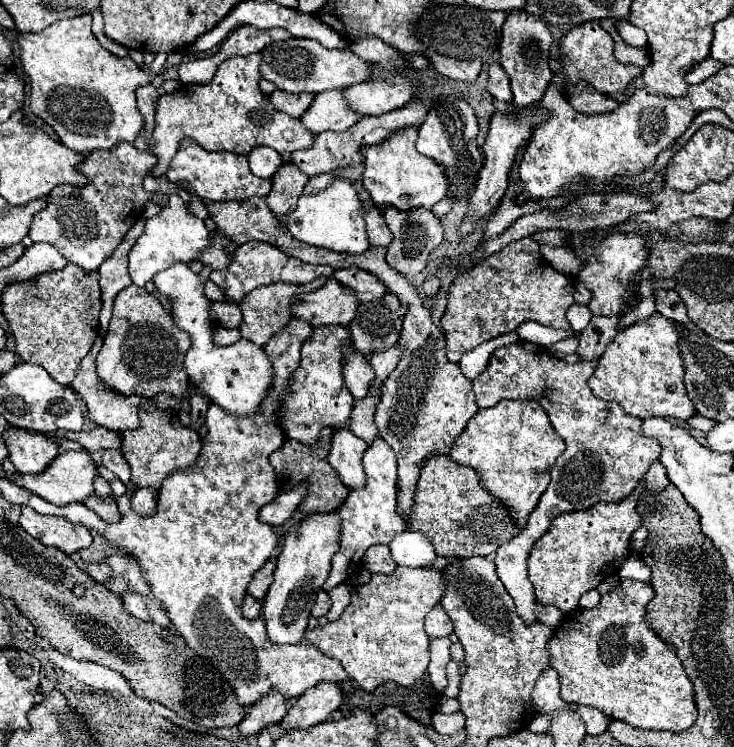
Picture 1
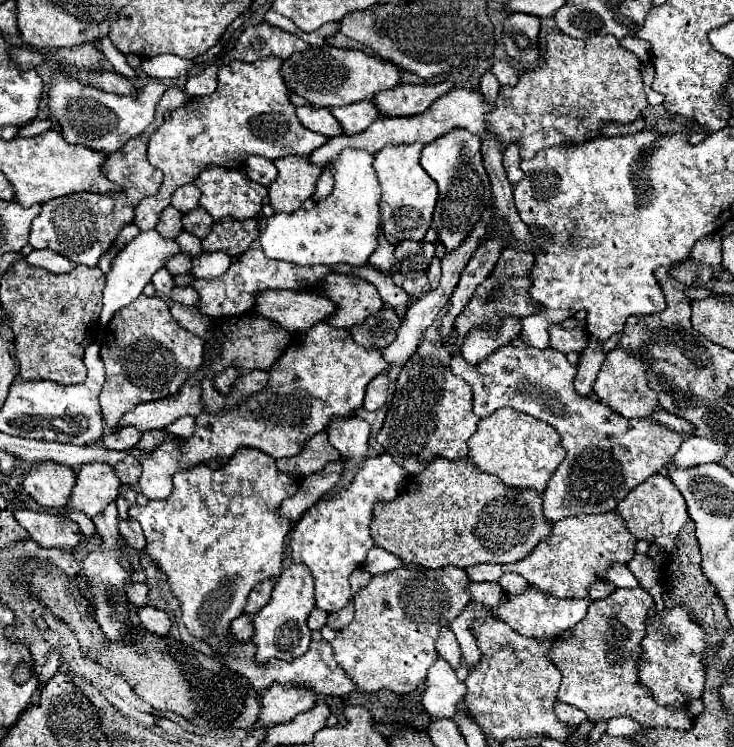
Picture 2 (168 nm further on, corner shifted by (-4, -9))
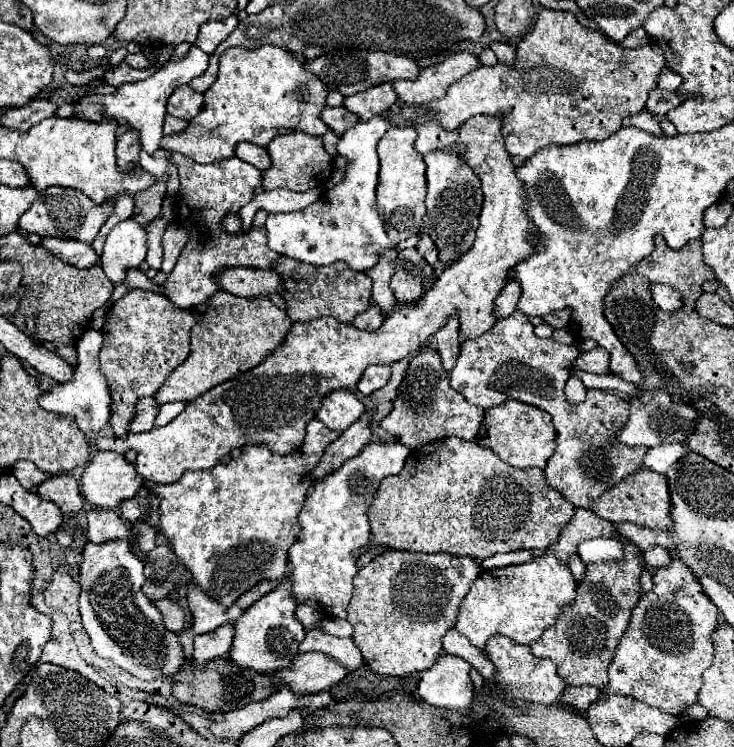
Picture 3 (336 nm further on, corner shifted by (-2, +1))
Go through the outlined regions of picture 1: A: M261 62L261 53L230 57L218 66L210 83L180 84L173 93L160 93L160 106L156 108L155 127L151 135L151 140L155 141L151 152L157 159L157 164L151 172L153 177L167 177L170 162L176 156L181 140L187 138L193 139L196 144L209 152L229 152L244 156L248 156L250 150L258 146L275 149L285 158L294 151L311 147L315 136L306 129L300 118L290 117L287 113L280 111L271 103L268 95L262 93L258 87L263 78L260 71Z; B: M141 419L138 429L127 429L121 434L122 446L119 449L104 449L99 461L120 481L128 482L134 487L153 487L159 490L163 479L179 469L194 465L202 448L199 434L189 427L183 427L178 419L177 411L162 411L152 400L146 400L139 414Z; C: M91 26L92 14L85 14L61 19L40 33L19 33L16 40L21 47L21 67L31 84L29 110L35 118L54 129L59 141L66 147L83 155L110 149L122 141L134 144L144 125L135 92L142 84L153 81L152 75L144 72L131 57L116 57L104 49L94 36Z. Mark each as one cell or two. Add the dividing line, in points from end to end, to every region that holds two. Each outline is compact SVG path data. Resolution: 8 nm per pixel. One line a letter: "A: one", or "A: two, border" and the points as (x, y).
A: one
B: two, border (119, 448), (131, 471), (130, 481)
C: one

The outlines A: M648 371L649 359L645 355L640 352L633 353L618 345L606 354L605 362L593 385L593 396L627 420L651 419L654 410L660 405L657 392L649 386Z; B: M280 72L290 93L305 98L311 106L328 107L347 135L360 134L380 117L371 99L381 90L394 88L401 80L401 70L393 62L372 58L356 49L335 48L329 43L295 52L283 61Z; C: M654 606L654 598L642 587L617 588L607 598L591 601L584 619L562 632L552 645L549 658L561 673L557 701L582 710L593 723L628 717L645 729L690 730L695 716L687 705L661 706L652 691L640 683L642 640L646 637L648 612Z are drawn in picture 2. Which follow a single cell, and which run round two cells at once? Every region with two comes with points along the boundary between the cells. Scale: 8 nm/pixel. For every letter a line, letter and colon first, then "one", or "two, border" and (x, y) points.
A: one
B: two, border (370, 100), (365, 99), (343, 105), (333, 105), (329, 109)
C: one

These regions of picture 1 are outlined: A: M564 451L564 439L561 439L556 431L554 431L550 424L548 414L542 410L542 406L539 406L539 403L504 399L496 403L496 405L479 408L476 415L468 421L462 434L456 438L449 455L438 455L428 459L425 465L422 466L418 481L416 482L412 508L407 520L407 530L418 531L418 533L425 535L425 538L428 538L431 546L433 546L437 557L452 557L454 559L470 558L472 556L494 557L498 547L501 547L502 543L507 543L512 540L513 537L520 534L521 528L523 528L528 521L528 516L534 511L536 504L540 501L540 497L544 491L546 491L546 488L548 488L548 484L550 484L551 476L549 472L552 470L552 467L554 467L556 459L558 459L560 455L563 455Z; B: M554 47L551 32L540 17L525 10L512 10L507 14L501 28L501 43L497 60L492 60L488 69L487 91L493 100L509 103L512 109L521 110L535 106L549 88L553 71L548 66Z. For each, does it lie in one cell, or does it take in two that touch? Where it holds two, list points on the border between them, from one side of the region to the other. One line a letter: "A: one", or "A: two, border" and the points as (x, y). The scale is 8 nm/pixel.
A: two, border (448, 456), (461, 464), (471, 466), (478, 473), (483, 485), (505, 505), (520, 528)
B: two, border (496, 60), (509, 78), (509, 89), (512, 96), (510, 104)

